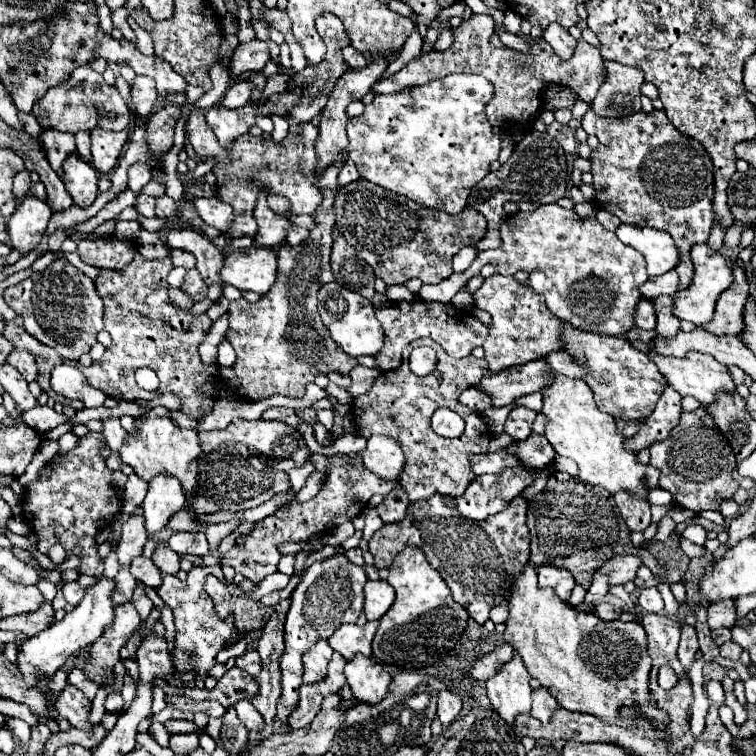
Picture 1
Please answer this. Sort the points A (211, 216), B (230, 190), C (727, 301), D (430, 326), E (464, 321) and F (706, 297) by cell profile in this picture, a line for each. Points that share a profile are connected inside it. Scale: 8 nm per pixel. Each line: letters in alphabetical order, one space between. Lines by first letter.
A
B
C
D E
F

